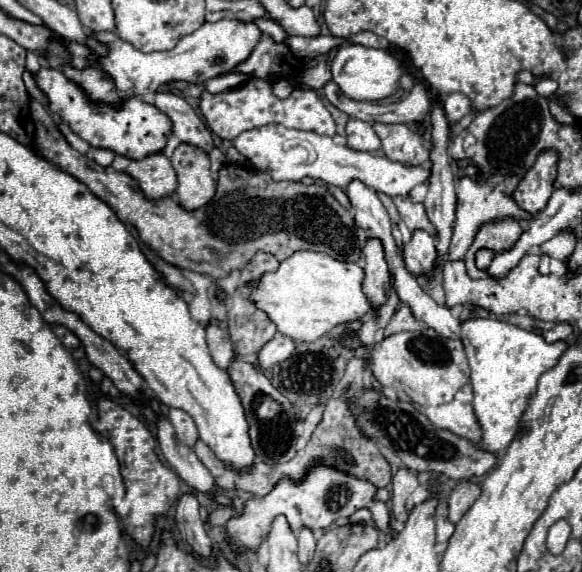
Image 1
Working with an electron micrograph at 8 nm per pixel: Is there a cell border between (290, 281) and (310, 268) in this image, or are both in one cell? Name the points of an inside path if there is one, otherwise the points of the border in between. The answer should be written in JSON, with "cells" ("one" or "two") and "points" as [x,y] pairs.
{"cells":"one","points":[[300,271]]}

